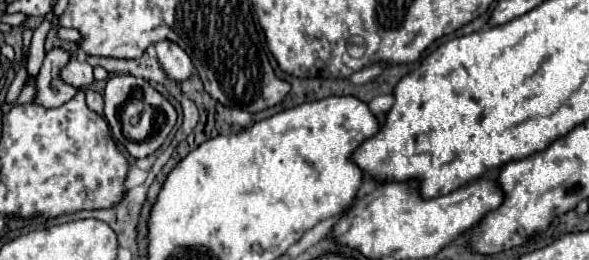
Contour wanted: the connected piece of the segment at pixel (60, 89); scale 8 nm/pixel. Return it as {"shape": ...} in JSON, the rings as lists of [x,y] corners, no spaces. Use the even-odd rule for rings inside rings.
{"shape":[[[54,47],[52,51],[46,53],[42,69],[36,77],[38,95],[34,103],[44,105],[44,107],[60,107],[78,93],[78,89],[60,81],[60,71],[69,60],[70,53],[63,50],[62,47]]]}

